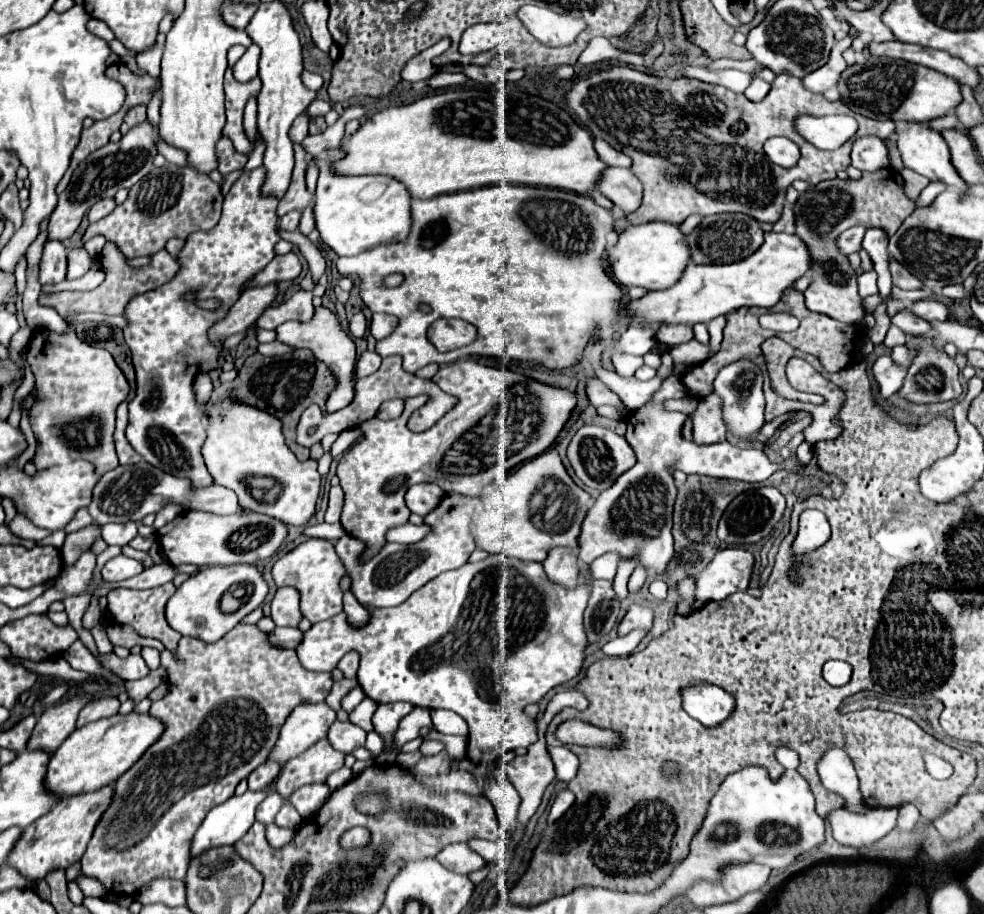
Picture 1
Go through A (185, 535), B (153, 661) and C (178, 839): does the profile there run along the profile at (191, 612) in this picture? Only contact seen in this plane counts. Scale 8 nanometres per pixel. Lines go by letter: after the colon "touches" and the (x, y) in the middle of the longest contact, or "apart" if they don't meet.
A: touches (229, 564)
B: apart
C: touches (208, 641)

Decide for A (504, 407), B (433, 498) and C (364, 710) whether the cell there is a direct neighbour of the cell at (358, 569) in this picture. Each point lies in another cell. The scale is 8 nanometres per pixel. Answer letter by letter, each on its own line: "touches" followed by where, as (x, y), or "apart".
A: touches (359, 539)
B: touches (435, 506)
C: apart

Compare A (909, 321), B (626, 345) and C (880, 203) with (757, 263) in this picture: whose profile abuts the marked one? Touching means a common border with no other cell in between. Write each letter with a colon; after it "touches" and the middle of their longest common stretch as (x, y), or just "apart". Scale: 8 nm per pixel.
A: apart
B: touches (647, 323)
C: touches (808, 248)

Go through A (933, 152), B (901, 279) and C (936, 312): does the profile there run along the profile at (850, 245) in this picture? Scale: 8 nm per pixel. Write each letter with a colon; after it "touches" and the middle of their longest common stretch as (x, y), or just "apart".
A: apart
B: apart
C: apart

